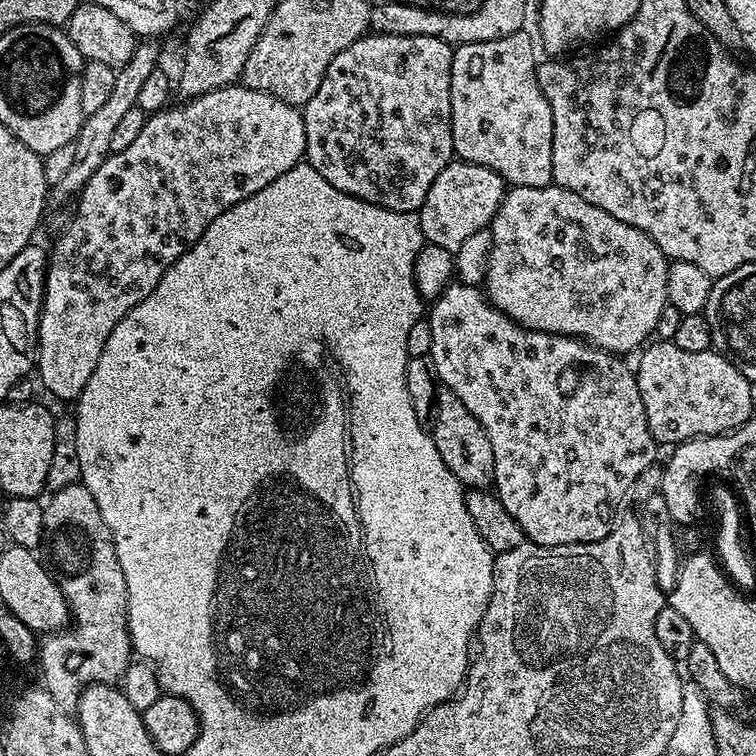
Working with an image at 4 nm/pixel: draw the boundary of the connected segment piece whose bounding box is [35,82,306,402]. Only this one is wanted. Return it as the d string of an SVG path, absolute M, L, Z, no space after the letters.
M243 83L228 84L218 90L210 90L210 94L191 97L187 102L180 102L175 106L169 106L163 112L153 112L147 117L142 126L138 138L134 138L134 143L126 146L126 150L113 152L94 170L94 178L86 182L86 186L81 190L78 199L75 201L74 209L76 213L72 216L72 221L64 228L64 233L56 240L56 245L50 248L48 258L48 276L44 279L44 305L40 307L40 325L36 331L36 350L35 355L38 357L38 372L40 368L39 383L52 396L57 396L60 400L75 401L82 394L86 382L90 382L90 374L94 374L94 366L98 366L98 358L102 358L102 346L106 346L106 338L110 338L110 330L130 314L138 302L142 302L152 293L154 286L162 282L162 274L190 250L202 238L206 226L218 218L230 206L258 194L274 178L286 174L295 164L301 163L305 159L304 151L306 150L306 126L304 125L303 111L295 104L287 104L270 94L262 94L262 90L250 90L245 88Z

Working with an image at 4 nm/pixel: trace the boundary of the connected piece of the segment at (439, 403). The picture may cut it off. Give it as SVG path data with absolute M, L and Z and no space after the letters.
M441 386L436 392L436 414L430 425L430 435L442 462L450 466L450 474L458 478L465 489L491 489L494 484L494 450L490 447L490 438L482 430L482 422L466 410L464 403L450 389Z

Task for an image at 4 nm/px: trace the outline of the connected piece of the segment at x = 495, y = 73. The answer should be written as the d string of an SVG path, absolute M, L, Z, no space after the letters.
M521 30L510 34L501 40L494 42L474 42L461 48L455 49L452 53L452 73L450 74L450 106L452 107L452 150L459 159L466 162L474 162L478 166L486 166L494 170L504 180L505 185L511 187L534 186L544 188L552 183L552 143L554 142L554 118L550 114L550 102L542 94L536 77L537 49L534 47L534 40L527 36L527 31Z

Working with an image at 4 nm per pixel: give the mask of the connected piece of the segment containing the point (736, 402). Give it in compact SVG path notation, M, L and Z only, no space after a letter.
M656 340L649 343L639 356L640 365L635 365L634 368L636 381L642 394L642 406L646 406L648 429L656 439L657 445L675 446L699 436L721 436L724 432L733 432L734 429L741 428L747 420L753 419L754 386L746 378L746 374L742 374L742 370L738 370L738 366L734 366L734 362L726 359L721 352L709 350L693 354L681 350L671 340Z

